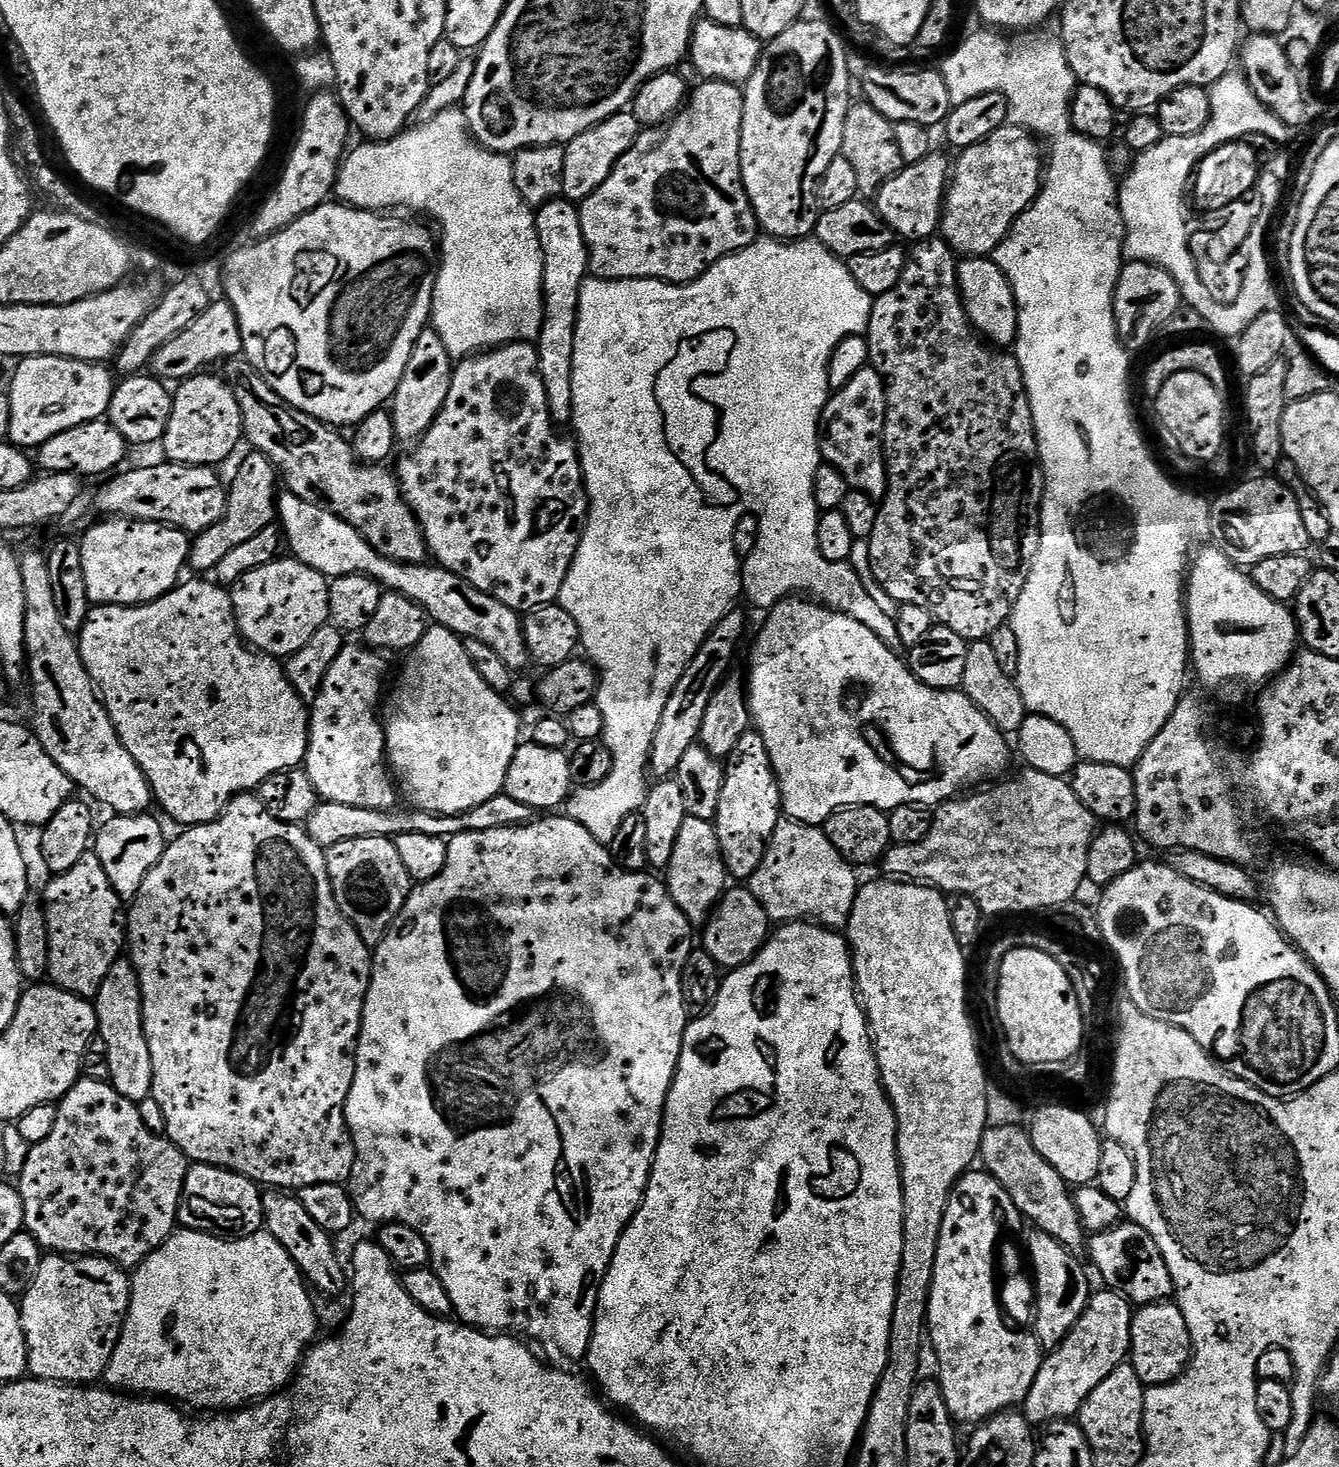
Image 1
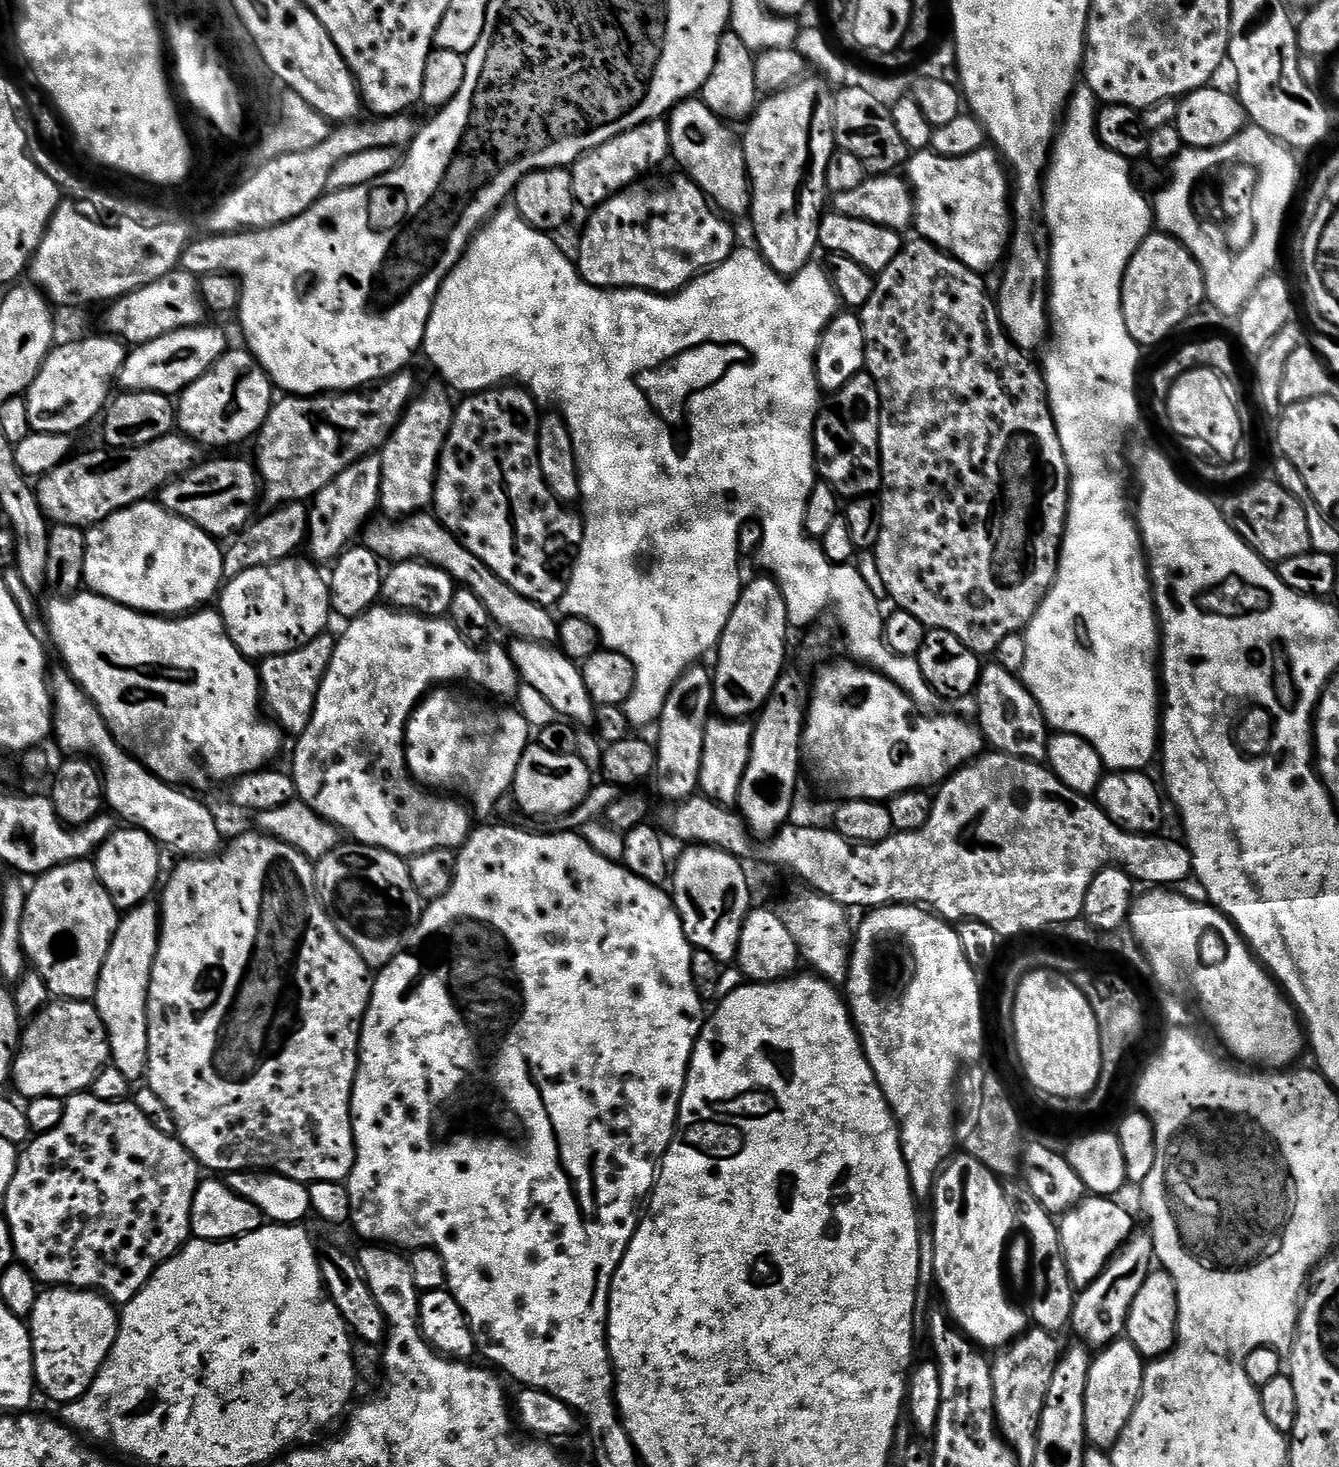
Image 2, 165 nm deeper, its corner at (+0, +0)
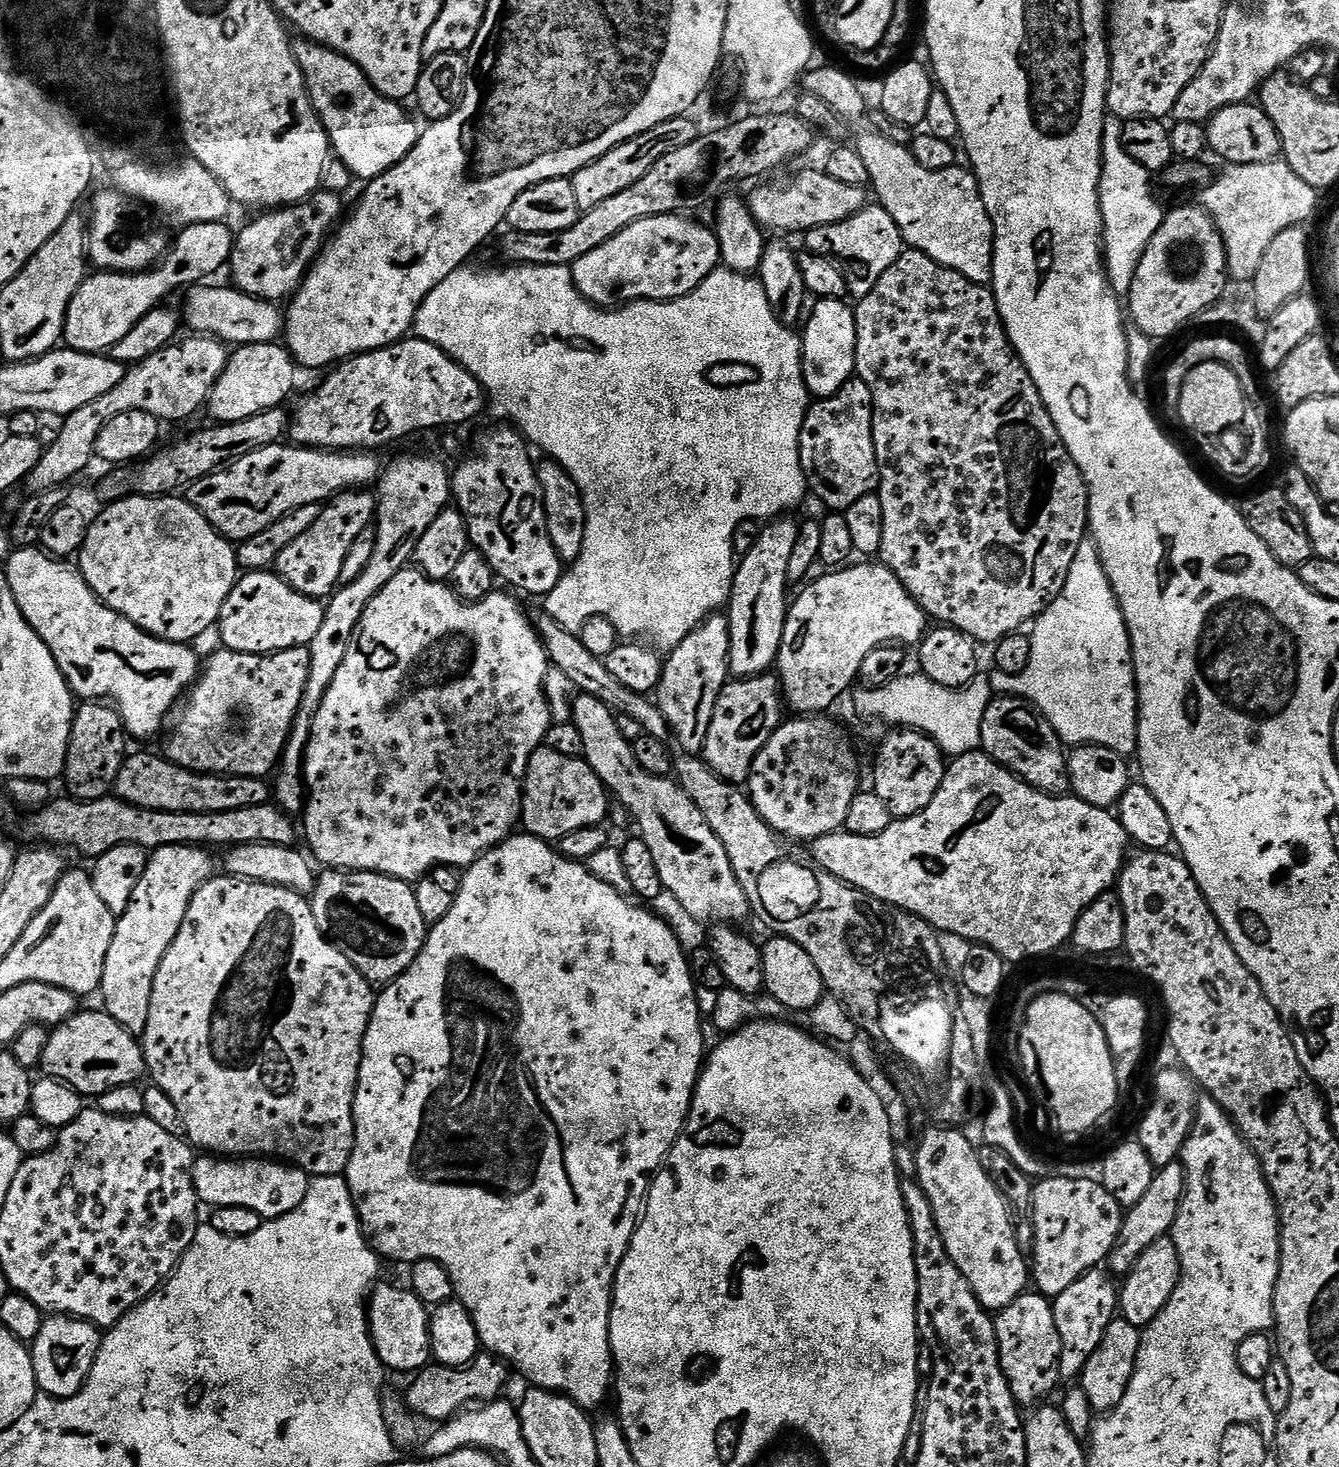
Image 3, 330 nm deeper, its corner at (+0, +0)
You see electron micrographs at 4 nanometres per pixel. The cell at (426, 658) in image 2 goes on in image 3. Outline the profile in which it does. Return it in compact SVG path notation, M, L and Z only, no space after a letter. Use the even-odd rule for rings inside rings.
M409 566L394 574L394 578L390 578L390 582L378 590L370 606L366 606L350 650L346 650L346 658L342 658L342 666L338 668L334 682L328 687L324 701L312 719L312 730L303 758L306 803L302 813L302 836L308 839L307 851L317 865L324 864L320 866L341 872L377 872L415 882L436 870L432 868L439 864L467 870L478 857L496 848L517 831L522 820L524 779L530 760L547 741L554 717L548 705L548 696L544 693L544 683L550 673L548 651L536 632L533 617L528 617L523 606L515 600L517 597L512 596L497 590L485 600L469 604L457 594L455 588L439 580L431 580L419 568Z

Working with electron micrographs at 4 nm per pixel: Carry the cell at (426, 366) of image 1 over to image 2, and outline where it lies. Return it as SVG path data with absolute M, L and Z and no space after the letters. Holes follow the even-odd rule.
M435 383L413 399L379 453L382 462L379 511L385 517L414 516L431 505L442 446L448 437L454 411L449 389L443 383Z

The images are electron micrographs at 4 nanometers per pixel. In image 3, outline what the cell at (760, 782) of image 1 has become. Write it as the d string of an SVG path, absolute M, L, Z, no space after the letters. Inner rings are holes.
M879 562L855 564L824 574L828 576L817 575L811 582L803 585L804 593L797 600L795 597L791 601L782 634L780 655L776 657L774 668L780 677L780 687L787 707L796 711L793 713L827 713L827 708L848 687L851 689L857 683L855 680L860 676L862 662L866 662L866 656L872 650L878 650L883 644L916 646L929 631L930 618L920 609L918 602L914 602L906 586L898 582L898 578L889 568Z

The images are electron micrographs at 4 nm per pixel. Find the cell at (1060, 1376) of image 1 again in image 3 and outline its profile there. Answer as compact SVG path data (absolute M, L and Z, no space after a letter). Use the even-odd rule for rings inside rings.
M1183 1163L1167 1164L1165 1168L1157 1171L1156 1177L1150 1184L1150 1190L1146 1190L1146 1194L1138 1198L1138 1202L1127 1209L1124 1224L1120 1227L1120 1238L1116 1241L1116 1246L1106 1261L1107 1267L1117 1277L1127 1276L1138 1262L1138 1258L1151 1244L1171 1233L1180 1213L1180 1204L1184 1200L1185 1183L1186 1173Z

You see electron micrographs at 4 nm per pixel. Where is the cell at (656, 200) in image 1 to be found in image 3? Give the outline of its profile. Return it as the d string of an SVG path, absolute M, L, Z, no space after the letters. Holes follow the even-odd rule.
M688 214L655 216L642 218L642 222L626 226L626 230L614 234L610 242L602 242L598 250L590 250L590 254L578 258L578 262L572 264L576 288L591 304L609 310L631 304L634 300L677 300L689 296L721 263L715 231L692 218Z

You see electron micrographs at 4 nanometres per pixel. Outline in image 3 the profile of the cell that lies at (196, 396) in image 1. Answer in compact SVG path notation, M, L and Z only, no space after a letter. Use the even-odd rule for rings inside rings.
M283 343L245 344L237 347L229 357L222 378L208 396L206 412L213 416L213 421L229 424L281 407L296 384L296 372L298 373L298 365Z

